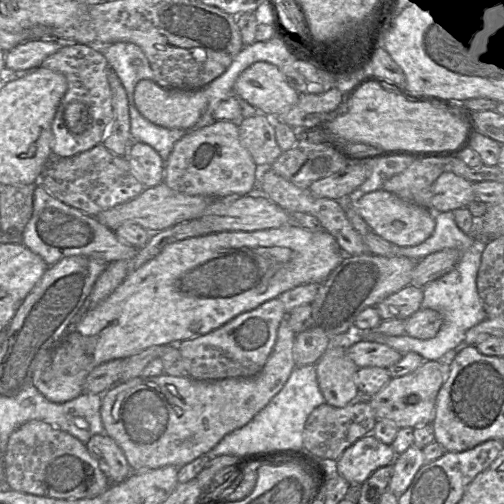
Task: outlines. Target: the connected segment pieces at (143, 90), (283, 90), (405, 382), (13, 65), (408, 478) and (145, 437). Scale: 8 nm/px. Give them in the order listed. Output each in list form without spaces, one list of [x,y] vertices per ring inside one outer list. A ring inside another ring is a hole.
[[[142,80],[135,89],[135,105],[153,124],[187,129],[204,114],[208,100],[204,89],[166,89],[154,80]]]
[[[256,62],[244,70],[235,81],[233,95],[272,118],[294,107],[300,97],[280,69],[268,62]]]
[[[448,360],[424,361],[412,373],[391,378],[380,391],[365,399],[369,399],[377,420],[389,421],[398,428],[416,428],[432,424],[435,418],[436,398],[449,375],[449,371]]]
[[[31,40],[19,44],[6,53],[5,67],[11,71],[31,71],[63,46],[54,40]]]
[[[416,445],[410,446],[394,459],[393,474],[387,489],[397,497],[402,495],[424,464],[423,450]]]
[[[285,311],[272,352],[263,368],[254,376],[203,381],[189,376],[176,377],[163,373],[159,376],[138,376],[121,381],[105,391],[100,408],[104,433],[122,449],[132,471],[168,465],[181,467],[207,454],[225,435],[250,422],[282,389],[296,366],[293,357],[296,334],[290,328],[287,316],[288,312]]]

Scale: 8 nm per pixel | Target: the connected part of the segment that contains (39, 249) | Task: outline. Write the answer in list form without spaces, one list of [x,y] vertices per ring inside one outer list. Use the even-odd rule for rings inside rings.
[[[39,183],[34,191],[32,216],[25,226],[22,243],[39,255],[48,266],[71,256],[86,256],[111,263],[117,260],[131,261],[138,249],[122,242],[114,230],[101,224],[95,216],[52,196]]]

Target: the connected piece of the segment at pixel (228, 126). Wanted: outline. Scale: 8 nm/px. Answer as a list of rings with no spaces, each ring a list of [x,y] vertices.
[[[216,121],[175,143],[165,162],[164,183],[187,195],[243,196],[255,192],[260,169],[240,141],[238,123]]]

